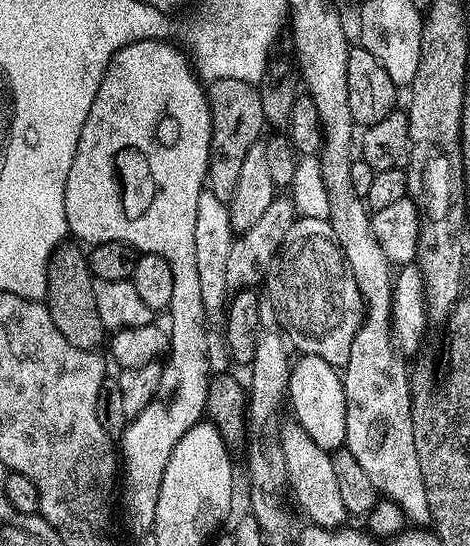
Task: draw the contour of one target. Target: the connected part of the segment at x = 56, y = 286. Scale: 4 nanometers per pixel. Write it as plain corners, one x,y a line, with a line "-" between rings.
65,241
53,251
47,269
47,306
63,337
67,337
76,347
97,349
104,339
106,342
107,329
99,321
99,313
95,309
95,280
89,271
86,252
80,249
82,250
76,242

